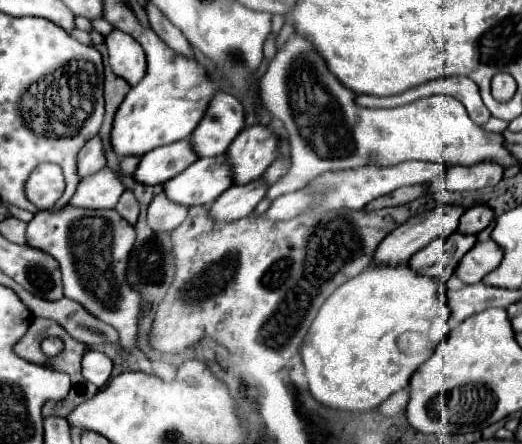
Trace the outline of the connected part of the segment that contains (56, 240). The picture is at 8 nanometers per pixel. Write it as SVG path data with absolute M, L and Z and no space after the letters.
M62 207L58 211L38 211L28 223L28 245L50 253L62 271L64 295L82 303L94 317L112 325L120 333L120 343L126 351L136 347L136 317L140 313L140 295L128 287L124 279L128 253L132 251L136 233L134 227L110 209L76 209Z

